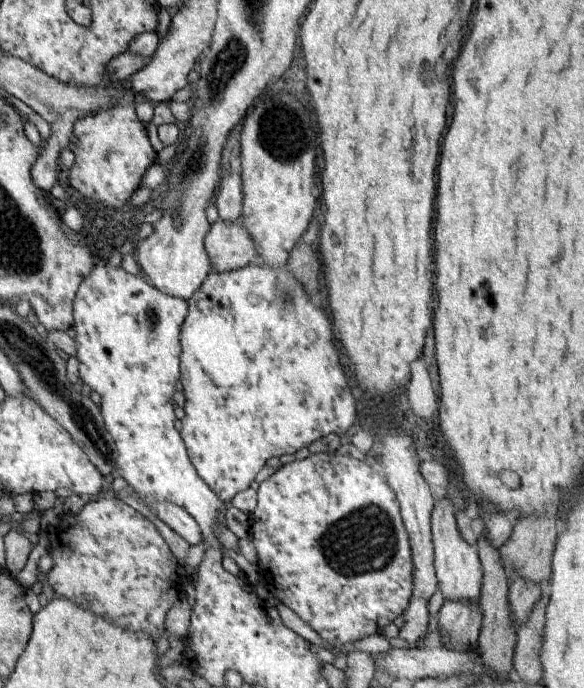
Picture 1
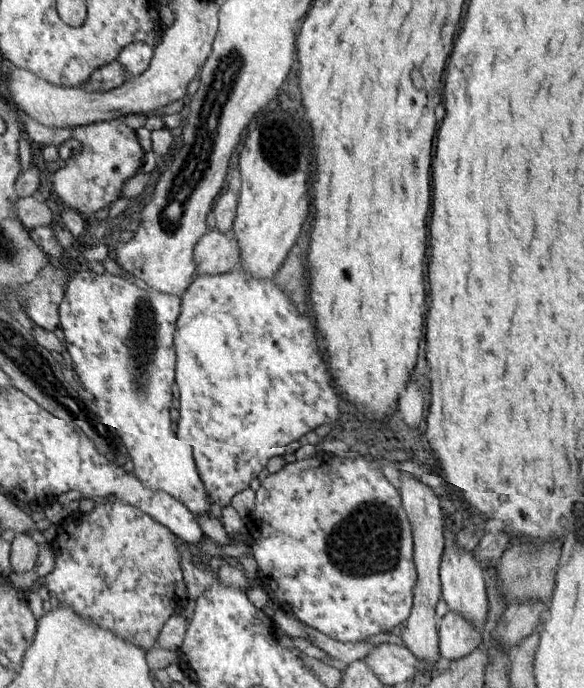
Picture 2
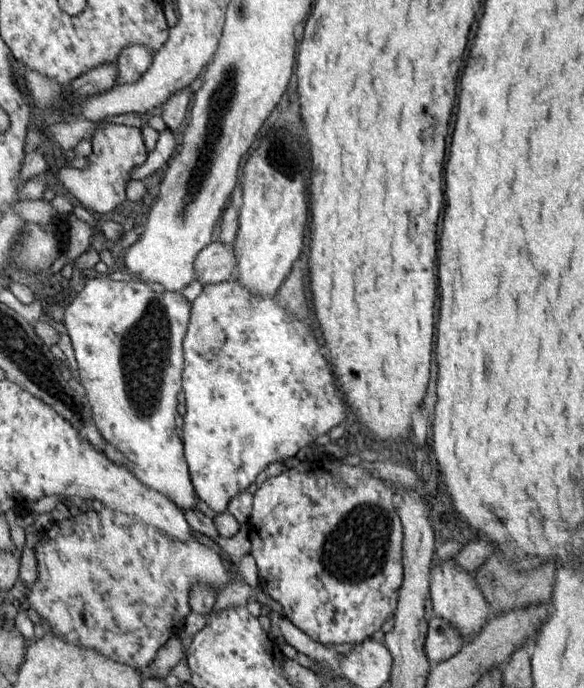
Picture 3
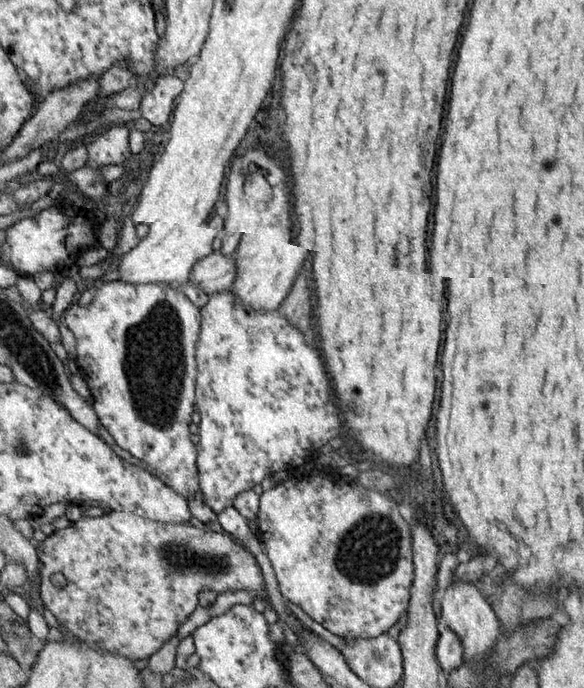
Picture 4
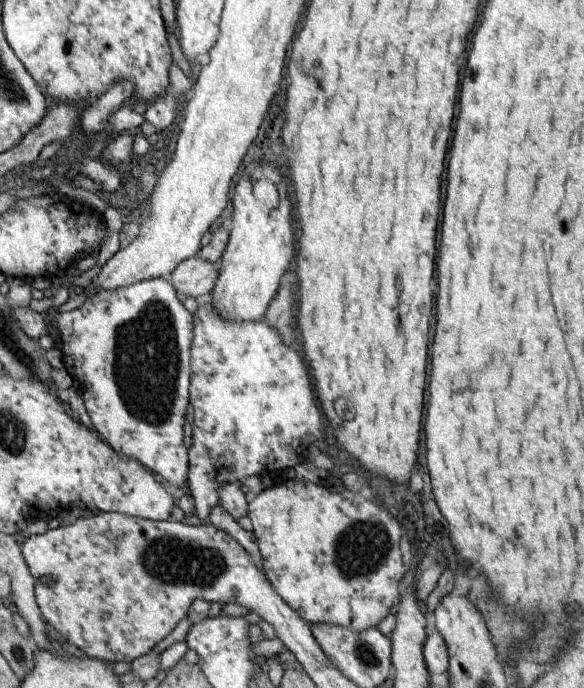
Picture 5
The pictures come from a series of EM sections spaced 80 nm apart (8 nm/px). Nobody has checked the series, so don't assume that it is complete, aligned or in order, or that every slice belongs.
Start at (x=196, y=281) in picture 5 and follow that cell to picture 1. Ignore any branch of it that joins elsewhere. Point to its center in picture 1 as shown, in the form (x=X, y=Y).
(x=230, y=248)

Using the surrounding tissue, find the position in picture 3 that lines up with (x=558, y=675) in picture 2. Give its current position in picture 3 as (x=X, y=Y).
(x=560, y=666)

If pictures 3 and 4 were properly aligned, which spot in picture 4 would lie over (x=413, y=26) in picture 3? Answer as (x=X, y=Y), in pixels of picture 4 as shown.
(x=403, y=23)

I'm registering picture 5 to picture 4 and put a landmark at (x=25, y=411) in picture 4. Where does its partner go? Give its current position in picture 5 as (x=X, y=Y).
(x=15, y=409)

